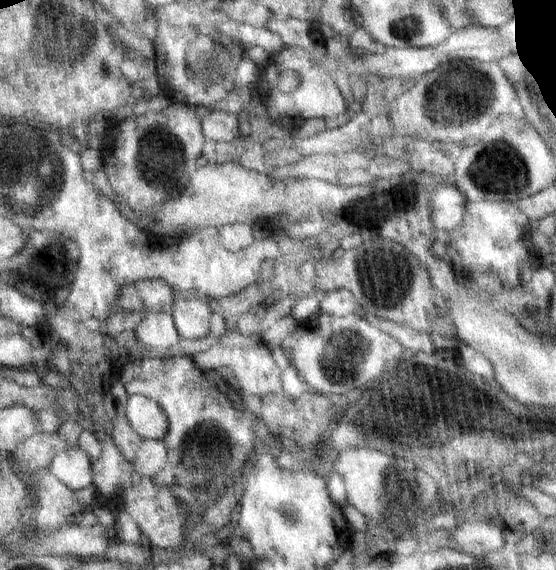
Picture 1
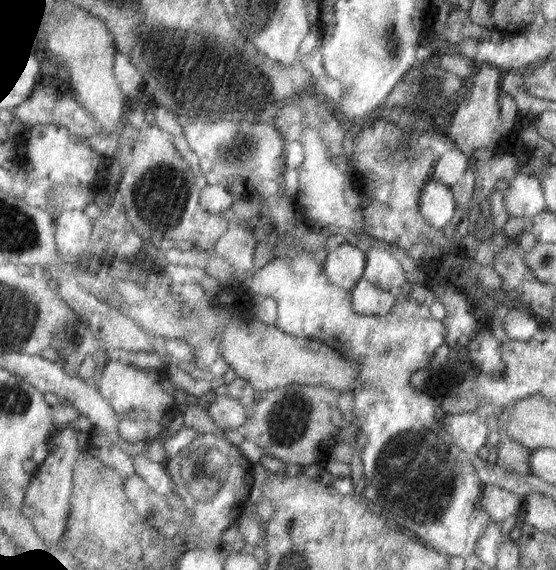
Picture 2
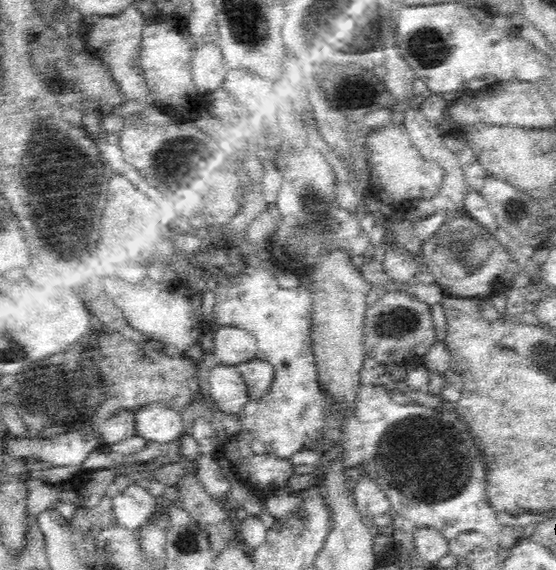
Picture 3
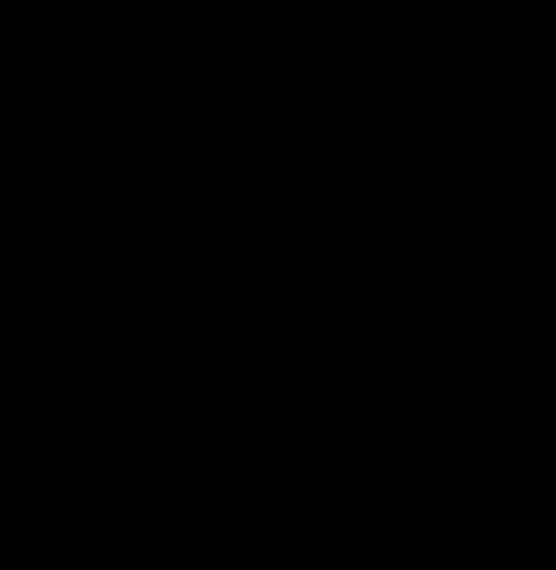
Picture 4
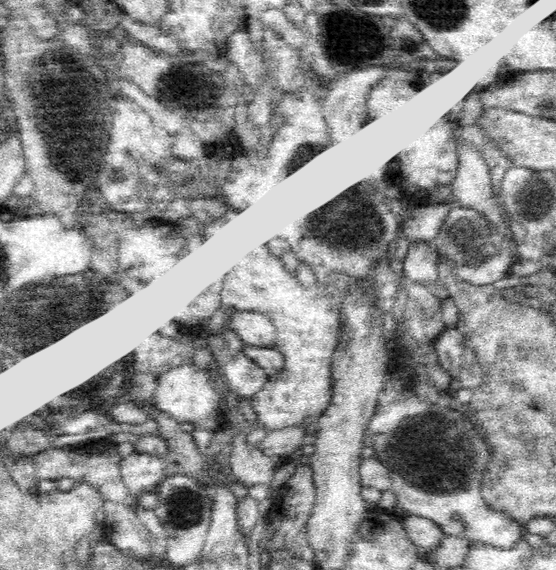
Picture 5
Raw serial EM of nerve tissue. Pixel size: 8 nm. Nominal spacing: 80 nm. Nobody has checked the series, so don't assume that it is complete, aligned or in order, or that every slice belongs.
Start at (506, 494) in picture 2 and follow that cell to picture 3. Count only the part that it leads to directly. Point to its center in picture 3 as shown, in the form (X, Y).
(430, 544)

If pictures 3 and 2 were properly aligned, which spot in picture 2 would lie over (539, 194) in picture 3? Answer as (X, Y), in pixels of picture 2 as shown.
(134, 536)

